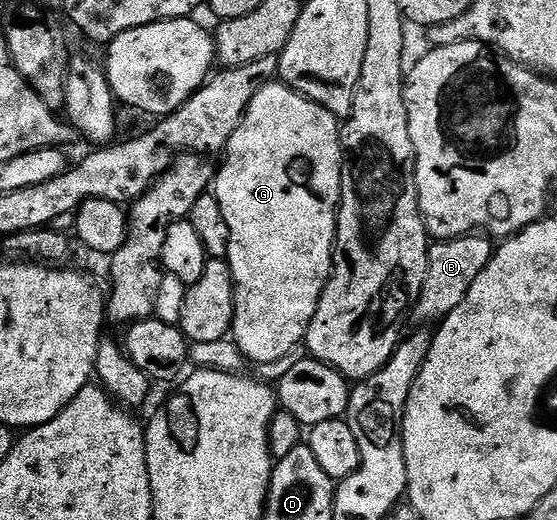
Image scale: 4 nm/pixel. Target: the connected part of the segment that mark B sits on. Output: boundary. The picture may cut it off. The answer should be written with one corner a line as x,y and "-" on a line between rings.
482,233
465,234
461,238
439,240
428,249
427,275
418,298
413,302
413,314
419,322
438,323
461,304
467,289
477,280
477,276
489,264
493,253
493,242

